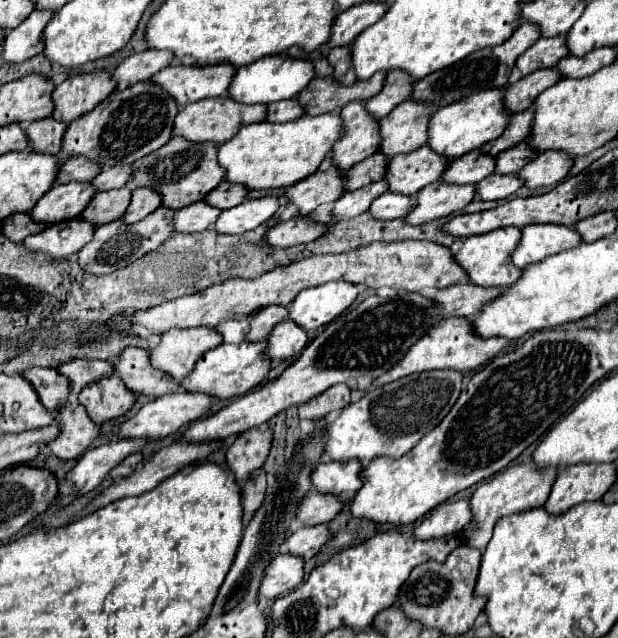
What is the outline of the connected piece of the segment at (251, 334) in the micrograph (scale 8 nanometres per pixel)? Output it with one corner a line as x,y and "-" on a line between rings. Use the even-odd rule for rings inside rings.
265,306
263,310
255,312
251,316
249,322
249,332
245,336
247,342
261,342
267,338
267,334
271,334
271,330
275,328
277,322
281,322
287,316
287,308
283,306

